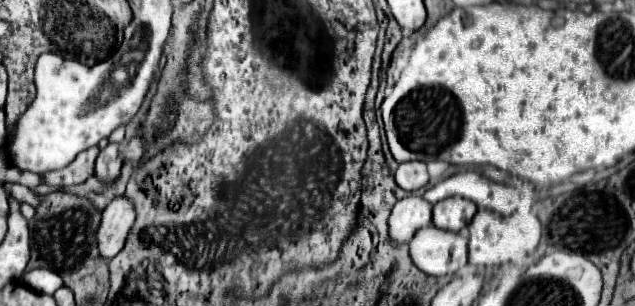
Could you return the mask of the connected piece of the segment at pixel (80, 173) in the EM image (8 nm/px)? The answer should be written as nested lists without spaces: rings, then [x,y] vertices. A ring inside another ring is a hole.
[[[92,146],[90,150],[84,150],[82,154],[78,154],[74,158],[74,162],[70,162],[66,168],[54,170],[54,172],[44,172],[40,178],[44,184],[54,186],[54,188],[82,184],[84,180],[88,180],[94,174],[94,162],[96,162],[98,152],[100,152],[100,148]]]

